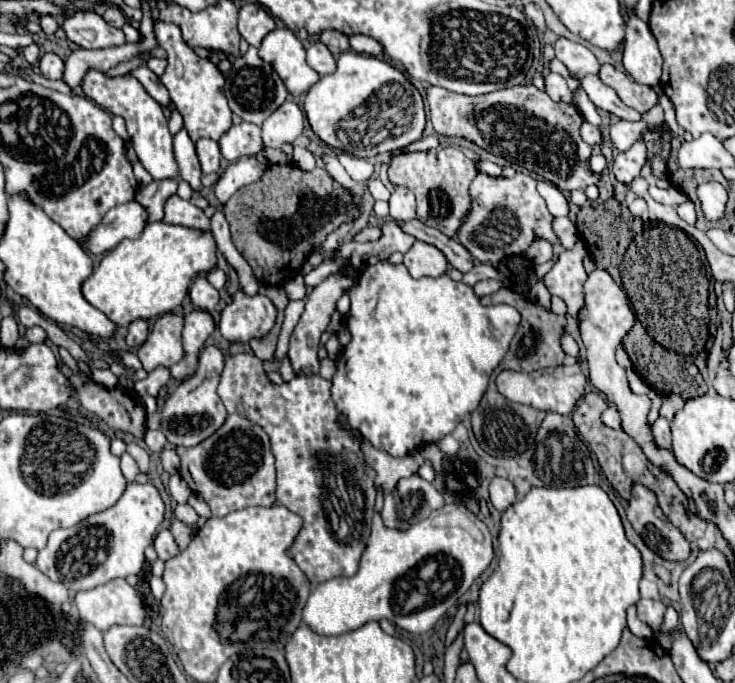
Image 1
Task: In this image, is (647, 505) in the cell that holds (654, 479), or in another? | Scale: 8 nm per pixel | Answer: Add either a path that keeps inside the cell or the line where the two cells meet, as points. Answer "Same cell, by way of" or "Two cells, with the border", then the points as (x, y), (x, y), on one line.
Two cells, with the border (626, 503), (630, 500), (632, 487), (634, 485), (643, 485), (655, 494), (659, 508), (661, 508), (662, 513), (670, 522)

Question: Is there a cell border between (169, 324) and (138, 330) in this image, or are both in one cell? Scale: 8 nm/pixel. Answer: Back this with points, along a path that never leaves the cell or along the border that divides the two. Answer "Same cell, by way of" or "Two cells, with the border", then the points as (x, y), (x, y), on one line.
Two cells, with the border (135, 350), (138, 350), (145, 343), (145, 340), (147, 340), (152, 322)

